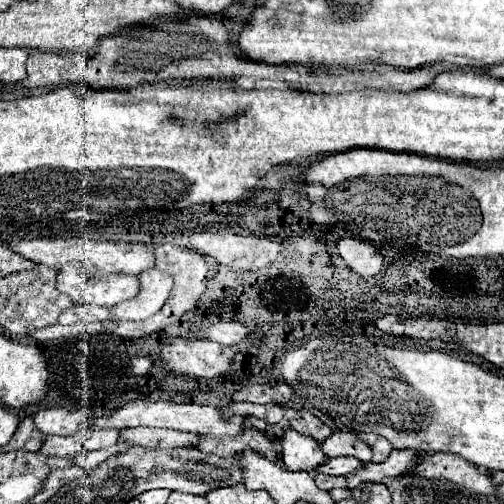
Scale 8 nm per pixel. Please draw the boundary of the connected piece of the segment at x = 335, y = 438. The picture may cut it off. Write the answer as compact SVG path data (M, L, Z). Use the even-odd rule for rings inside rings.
M336 431L332 433L324 443L322 443L322 451L326 453L326 457L342 457L342 455L352 455L364 463L368 463L372 459L372 451L368 447L368 443L358 435L358 433L342 433Z

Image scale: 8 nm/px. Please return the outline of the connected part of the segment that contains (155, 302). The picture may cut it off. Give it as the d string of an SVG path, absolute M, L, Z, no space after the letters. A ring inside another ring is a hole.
M160 269L144 271L144 275L140 275L140 293L130 301L124 301L112 307L114 319L142 321L154 315L166 303L172 291L172 285L174 285L174 279L170 273Z

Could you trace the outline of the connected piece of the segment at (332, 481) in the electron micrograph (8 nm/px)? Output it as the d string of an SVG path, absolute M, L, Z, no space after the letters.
M316 473L314 481L320 489L336 489L342 487L346 489L346 479L344 477L336 477L336 475L324 475L324 473Z

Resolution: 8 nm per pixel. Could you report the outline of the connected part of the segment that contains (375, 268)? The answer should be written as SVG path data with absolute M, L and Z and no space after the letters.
M342 239L338 241L338 255L346 261L350 269L354 269L362 277L372 277L380 271L382 253L370 243L362 239Z

